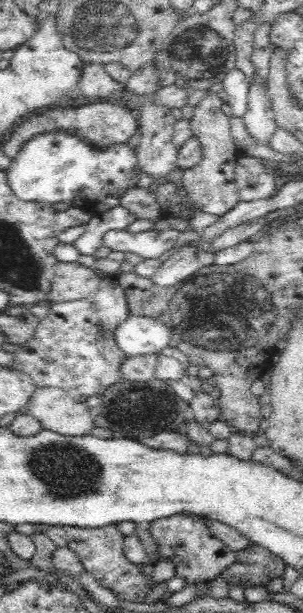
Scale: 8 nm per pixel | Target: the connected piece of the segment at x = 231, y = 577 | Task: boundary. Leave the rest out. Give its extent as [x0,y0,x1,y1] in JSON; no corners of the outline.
[221,546,286,588]

